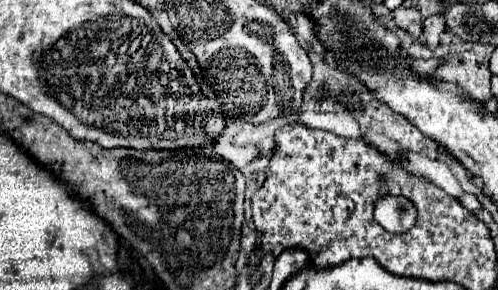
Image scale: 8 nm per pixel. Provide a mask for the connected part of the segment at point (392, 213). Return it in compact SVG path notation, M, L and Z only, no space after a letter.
M384 197L374 209L374 219L392 233L406 233L416 221L416 209L404 197Z

